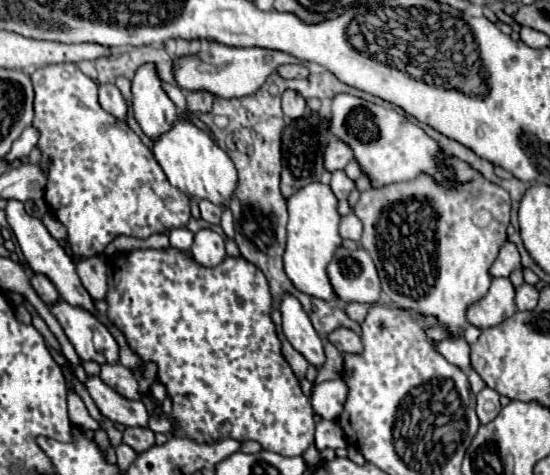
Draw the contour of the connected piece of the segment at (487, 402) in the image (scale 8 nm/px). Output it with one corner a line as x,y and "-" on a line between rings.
485,387
479,395
477,395
477,417
481,423
491,423
501,411
501,405
499,405
499,395

